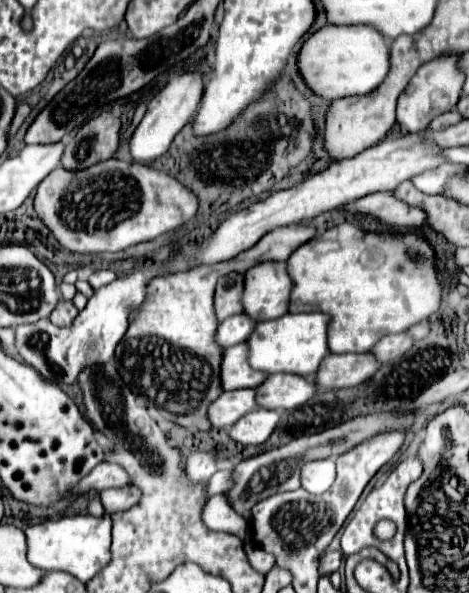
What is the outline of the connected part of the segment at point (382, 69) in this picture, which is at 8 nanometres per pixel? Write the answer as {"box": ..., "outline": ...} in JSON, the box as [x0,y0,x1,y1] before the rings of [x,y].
{"box":[298,26,390,98],"outline":[[[324,26],[302,46],[298,58],[306,84],[322,98],[362,96],[384,82],[390,72],[390,42],[372,26]]]}

